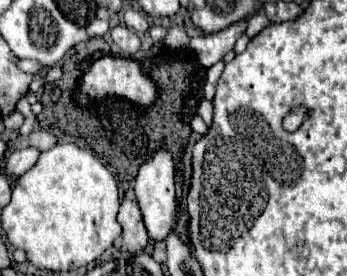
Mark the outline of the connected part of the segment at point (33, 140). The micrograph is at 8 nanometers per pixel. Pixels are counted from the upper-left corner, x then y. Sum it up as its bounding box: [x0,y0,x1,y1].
[18,129,56,151]

